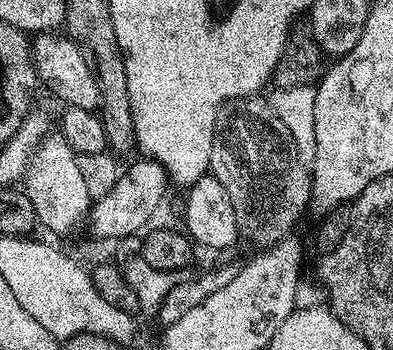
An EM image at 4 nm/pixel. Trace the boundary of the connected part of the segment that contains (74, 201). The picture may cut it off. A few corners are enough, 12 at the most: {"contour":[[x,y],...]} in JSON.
{"contour":[[63,134],[31,153],[22,188],[37,221],[64,232],[89,215]]}

